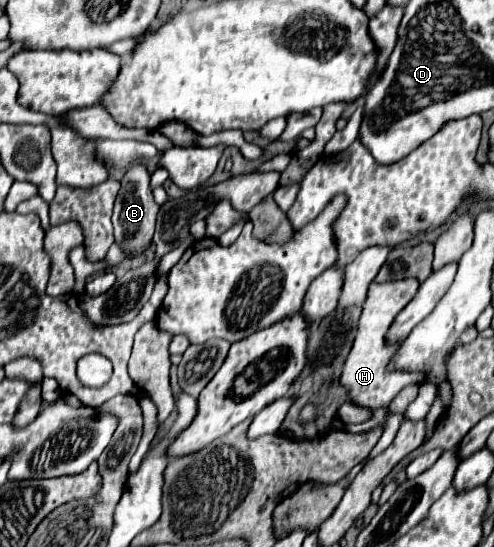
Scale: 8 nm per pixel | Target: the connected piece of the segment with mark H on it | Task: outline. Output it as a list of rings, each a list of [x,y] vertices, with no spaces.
[[[404,278],[404,280],[392,280],[392,282],[372,282],[368,290],[368,298],[364,302],[364,310],[358,324],[358,334],[354,340],[354,346],[348,354],[348,360],[344,364],[340,384],[348,390],[350,400],[358,406],[366,406],[370,410],[376,410],[384,404],[390,404],[396,394],[408,386],[408,384],[422,384],[424,372],[386,372],[388,362],[398,352],[398,344],[390,344],[386,338],[386,332],[398,312],[414,298],[418,290],[418,280]]]

